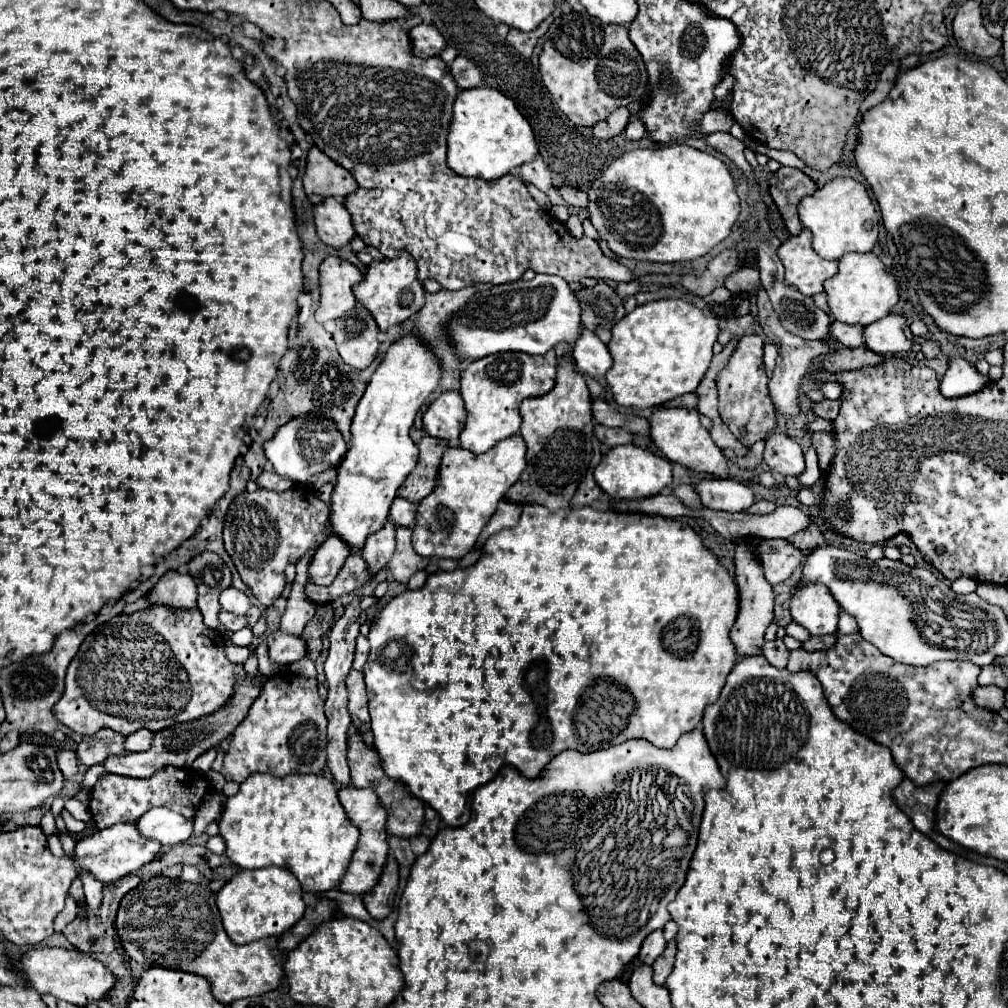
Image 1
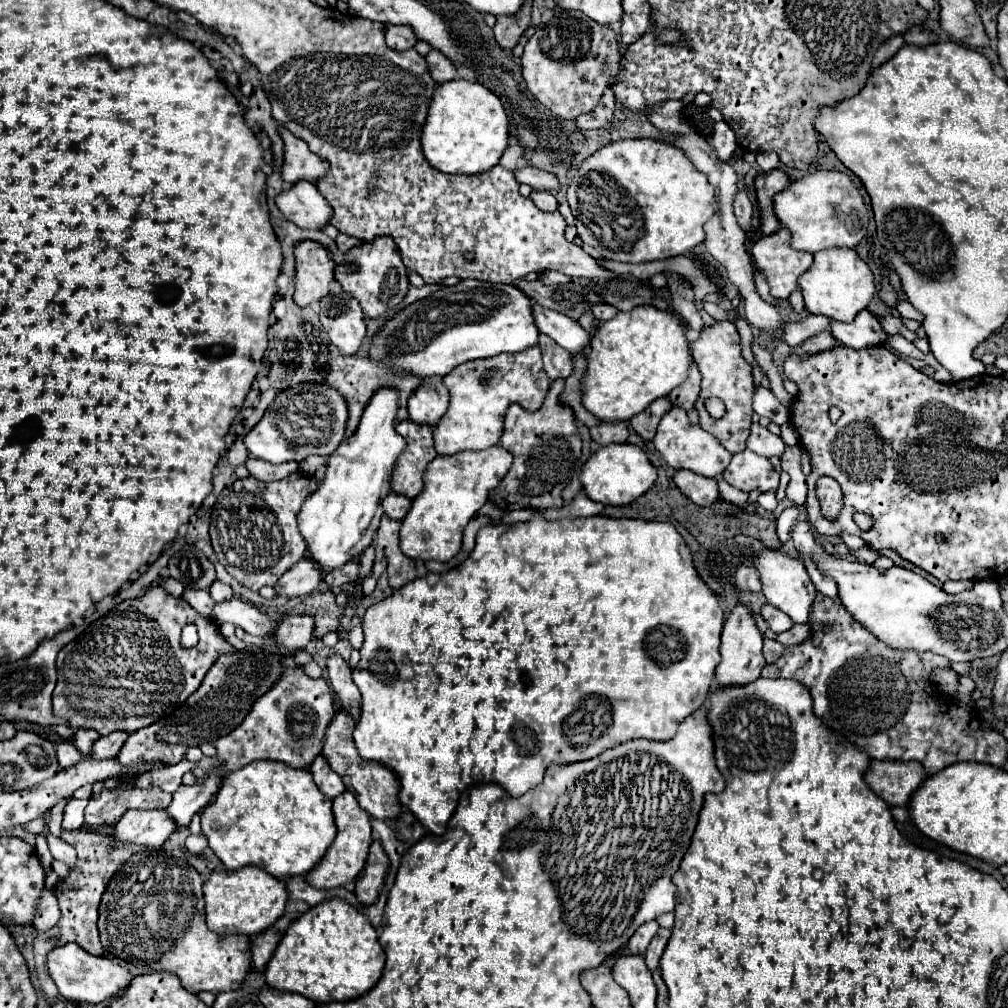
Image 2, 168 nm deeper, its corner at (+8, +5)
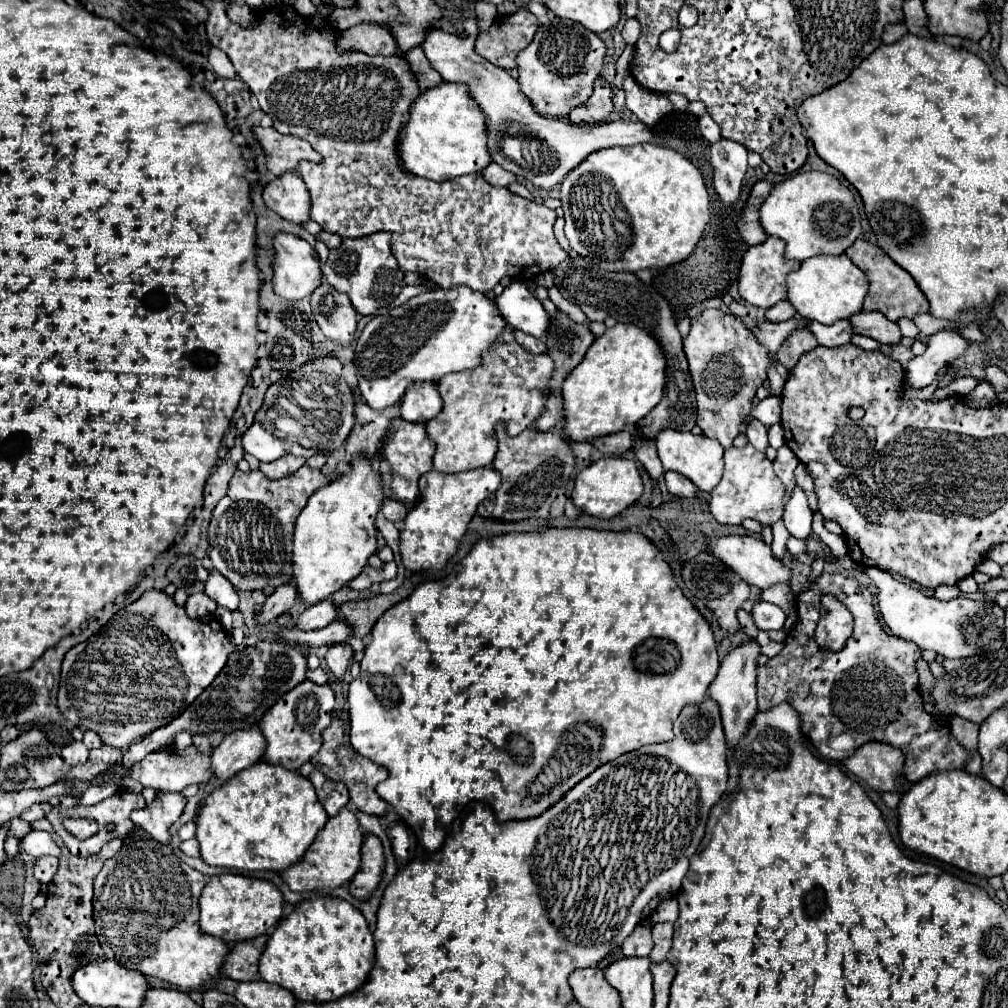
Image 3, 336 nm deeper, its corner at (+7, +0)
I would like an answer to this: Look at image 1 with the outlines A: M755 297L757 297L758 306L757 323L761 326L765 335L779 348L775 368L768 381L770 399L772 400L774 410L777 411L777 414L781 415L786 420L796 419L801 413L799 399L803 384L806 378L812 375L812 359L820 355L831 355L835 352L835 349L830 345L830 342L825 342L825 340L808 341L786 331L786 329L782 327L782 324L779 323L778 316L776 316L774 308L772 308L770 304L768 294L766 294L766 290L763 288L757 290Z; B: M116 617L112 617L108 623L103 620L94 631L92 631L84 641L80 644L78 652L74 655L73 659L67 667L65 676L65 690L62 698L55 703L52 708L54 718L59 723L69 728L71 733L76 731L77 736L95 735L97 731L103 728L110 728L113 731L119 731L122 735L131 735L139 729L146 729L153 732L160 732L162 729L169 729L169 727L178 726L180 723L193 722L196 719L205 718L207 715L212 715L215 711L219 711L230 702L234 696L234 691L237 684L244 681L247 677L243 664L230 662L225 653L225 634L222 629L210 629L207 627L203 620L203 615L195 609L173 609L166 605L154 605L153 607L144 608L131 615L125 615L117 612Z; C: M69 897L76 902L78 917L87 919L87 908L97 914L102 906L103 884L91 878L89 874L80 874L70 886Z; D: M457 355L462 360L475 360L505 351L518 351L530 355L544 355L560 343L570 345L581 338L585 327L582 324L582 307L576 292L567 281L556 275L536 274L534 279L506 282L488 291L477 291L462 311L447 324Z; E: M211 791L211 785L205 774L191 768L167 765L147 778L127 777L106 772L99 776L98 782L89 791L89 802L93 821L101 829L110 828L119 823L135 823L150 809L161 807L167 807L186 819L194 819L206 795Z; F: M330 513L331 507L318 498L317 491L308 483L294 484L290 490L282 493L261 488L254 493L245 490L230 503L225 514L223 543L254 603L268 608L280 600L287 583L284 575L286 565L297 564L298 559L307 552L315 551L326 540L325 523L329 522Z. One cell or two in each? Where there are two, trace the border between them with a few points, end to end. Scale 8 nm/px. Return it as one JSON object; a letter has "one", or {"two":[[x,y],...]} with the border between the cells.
{"A":"one","B":"one","C":{"two":[[80,878],[84,903],[87,907]]},"D":"one","E":"one","F":"one"}

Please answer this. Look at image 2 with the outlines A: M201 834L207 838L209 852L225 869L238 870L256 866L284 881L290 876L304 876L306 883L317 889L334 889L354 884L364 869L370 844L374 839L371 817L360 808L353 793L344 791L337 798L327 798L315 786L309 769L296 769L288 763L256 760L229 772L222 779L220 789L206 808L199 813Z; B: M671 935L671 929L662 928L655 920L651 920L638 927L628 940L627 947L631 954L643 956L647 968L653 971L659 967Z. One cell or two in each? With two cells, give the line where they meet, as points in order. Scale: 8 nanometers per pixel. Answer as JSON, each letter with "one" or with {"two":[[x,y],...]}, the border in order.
{"A":{"two":[[333,799],[331,813],[336,829],[335,836],[321,859],[304,876]]},"B":{"two":[[660,926],[650,940],[643,955]]}}

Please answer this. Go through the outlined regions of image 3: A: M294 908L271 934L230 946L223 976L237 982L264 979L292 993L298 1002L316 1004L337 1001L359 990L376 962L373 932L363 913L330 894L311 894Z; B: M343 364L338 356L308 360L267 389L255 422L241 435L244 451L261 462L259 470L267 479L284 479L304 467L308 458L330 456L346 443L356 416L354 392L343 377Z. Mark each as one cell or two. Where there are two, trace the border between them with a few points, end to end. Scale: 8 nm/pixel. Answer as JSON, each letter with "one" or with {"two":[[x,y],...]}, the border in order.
{"A":{"two":[[268,934],[258,959],[258,973],[260,977]]},"B":{"two":[[306,459],[286,453],[273,461],[261,462]]}}

